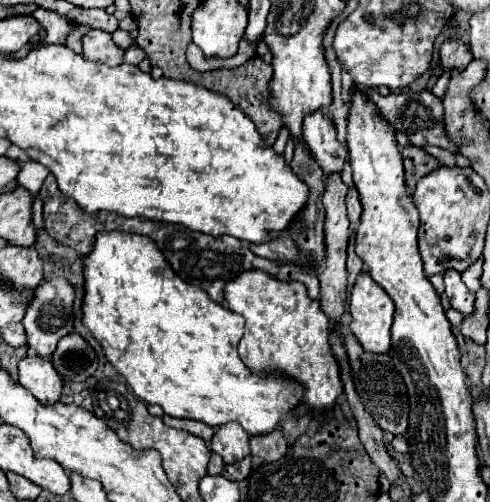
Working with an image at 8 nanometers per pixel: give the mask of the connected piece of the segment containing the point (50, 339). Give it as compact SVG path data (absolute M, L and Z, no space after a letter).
M53 278L45 280L35 288L35 296L29 302L29 308L23 318L23 326L27 330L27 342L29 346L41 356L51 358L51 354L57 348L57 342L73 332L73 302L75 302L75 288L65 278Z

